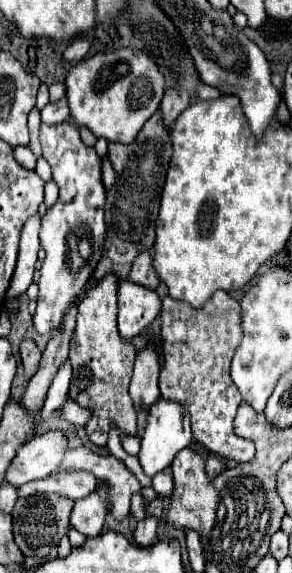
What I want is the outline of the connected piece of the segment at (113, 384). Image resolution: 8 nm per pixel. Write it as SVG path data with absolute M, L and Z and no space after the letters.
M106 275L84 295L78 307L76 331L70 341L70 361L74 367L74 373L72 373L68 395L76 405L92 411L92 417L88 425L84 425L84 429L86 429L86 437L98 447L106 447L108 431L112 425L118 427L120 439L126 435L128 437L138 435L136 409L128 395L136 349L130 341L122 339L118 333L116 291L118 291L118 277Z

